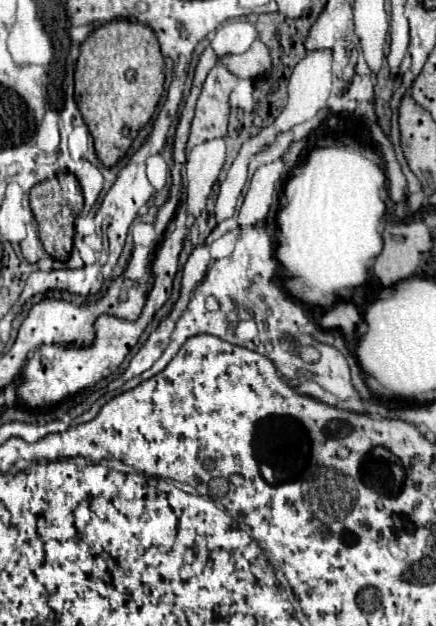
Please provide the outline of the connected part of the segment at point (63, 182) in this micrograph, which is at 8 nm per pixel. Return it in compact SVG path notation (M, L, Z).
M59 174L55 178L49 178L41 184L37 184L35 188L31 188L29 194L29 204L33 210L33 216L39 224L39 240L45 248L45 252L55 258L55 260L69 260L71 248L73 248L73 222L77 218L77 214L83 210L84 198L79 188L79 182L73 174Z

